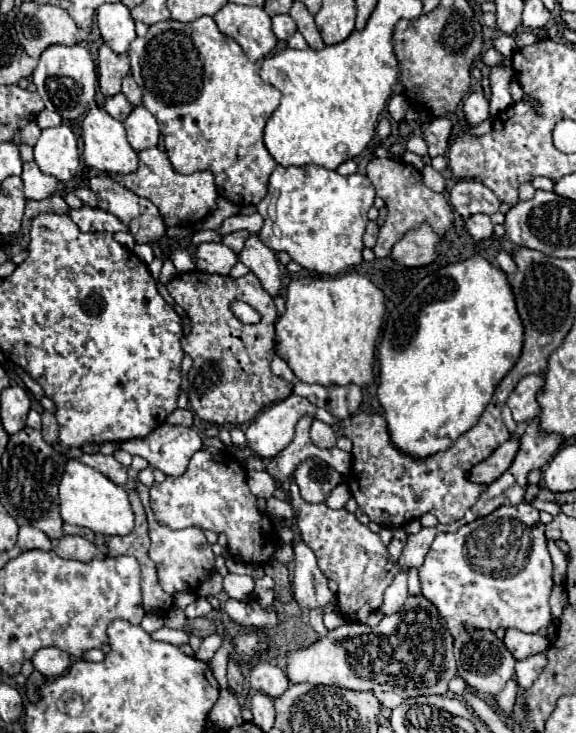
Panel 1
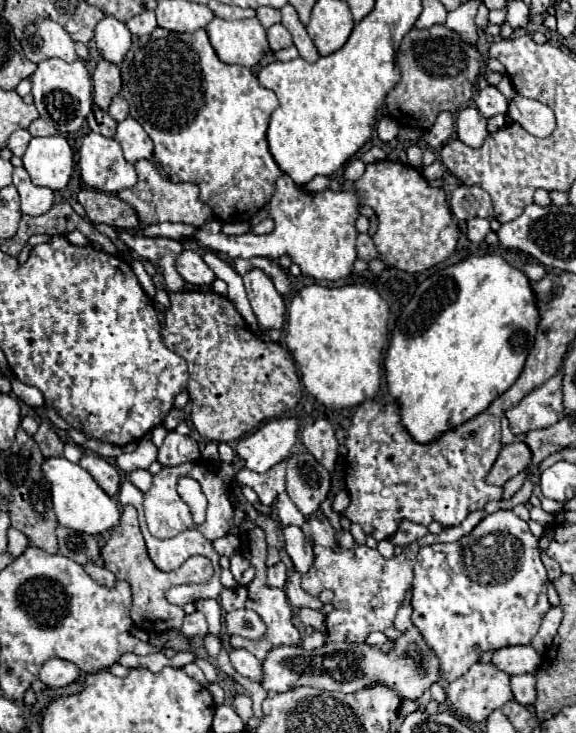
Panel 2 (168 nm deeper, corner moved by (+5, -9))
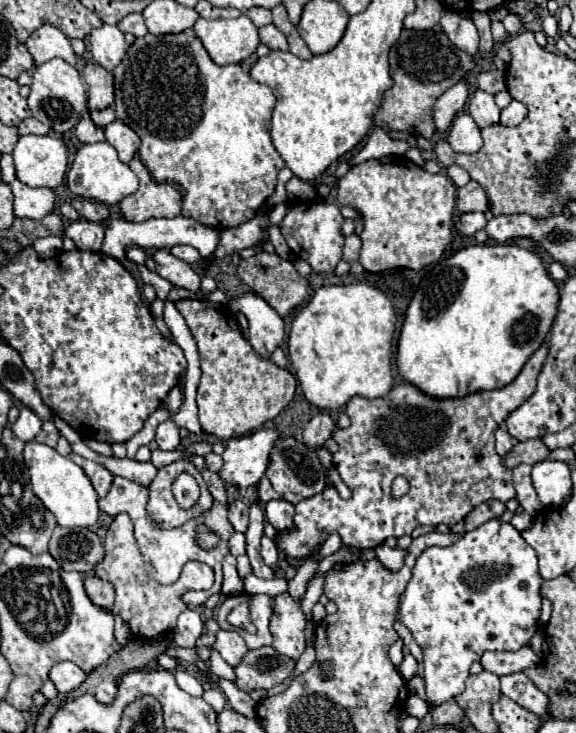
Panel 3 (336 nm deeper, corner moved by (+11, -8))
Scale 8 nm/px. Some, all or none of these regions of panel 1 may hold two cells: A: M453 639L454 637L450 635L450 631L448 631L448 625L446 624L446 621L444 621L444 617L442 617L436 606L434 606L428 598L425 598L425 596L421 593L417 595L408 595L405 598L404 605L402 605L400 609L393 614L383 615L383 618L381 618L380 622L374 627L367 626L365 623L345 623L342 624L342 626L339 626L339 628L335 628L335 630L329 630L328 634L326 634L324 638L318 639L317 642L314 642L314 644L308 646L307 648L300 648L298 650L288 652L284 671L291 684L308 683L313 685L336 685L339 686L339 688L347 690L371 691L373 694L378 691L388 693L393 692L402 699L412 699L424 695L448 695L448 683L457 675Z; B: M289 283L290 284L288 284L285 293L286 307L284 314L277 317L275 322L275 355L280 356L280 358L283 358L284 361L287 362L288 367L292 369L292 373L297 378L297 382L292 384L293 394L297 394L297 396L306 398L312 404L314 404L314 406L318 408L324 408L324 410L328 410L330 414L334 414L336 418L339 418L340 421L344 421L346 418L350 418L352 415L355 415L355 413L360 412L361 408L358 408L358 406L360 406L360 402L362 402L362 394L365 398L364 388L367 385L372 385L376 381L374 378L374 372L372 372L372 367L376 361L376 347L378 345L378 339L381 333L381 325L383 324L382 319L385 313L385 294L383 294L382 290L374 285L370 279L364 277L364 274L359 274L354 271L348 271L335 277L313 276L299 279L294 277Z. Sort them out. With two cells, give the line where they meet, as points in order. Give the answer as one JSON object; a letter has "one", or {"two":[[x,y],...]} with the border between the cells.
{"A":"one","B":{"two":[[297,381],[318,383],[320,385],[344,385],[355,382],[364,387]]}}

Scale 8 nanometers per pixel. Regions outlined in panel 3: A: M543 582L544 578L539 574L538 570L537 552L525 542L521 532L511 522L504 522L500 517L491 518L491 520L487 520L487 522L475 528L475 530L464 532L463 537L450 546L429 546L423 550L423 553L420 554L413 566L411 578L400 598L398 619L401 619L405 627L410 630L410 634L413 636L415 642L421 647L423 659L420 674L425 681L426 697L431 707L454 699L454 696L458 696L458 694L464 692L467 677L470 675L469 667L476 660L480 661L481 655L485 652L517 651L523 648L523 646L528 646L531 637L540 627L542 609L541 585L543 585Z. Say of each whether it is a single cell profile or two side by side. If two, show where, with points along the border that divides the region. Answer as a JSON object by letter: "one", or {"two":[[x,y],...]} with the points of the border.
{"A":"one"}

